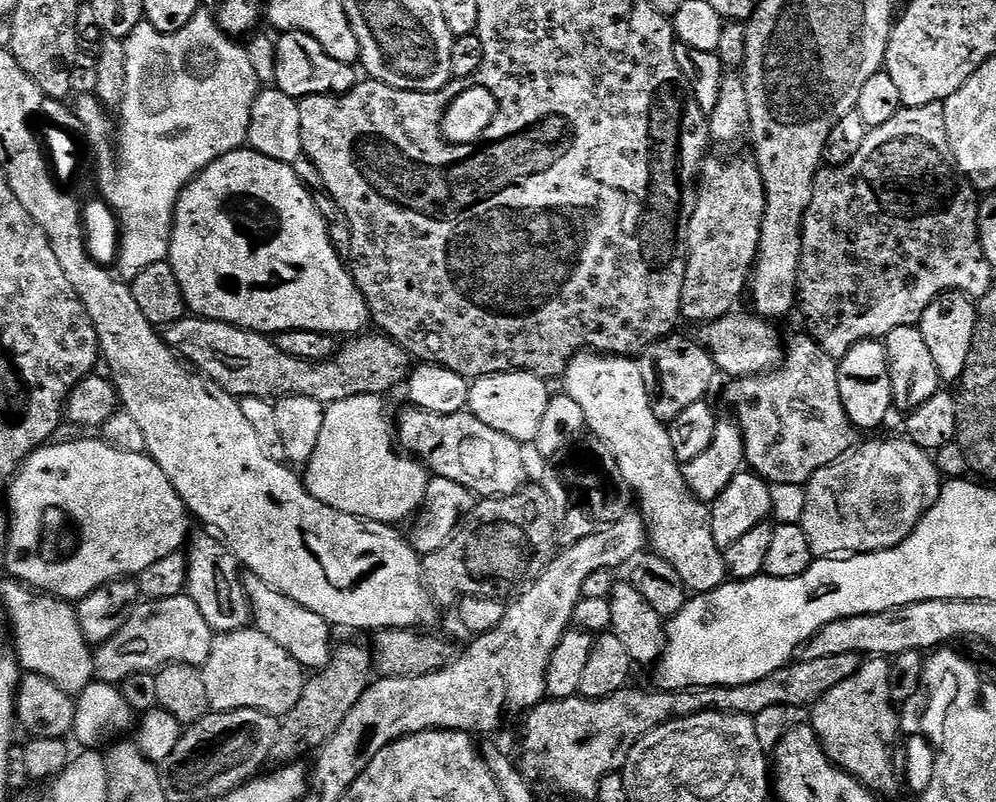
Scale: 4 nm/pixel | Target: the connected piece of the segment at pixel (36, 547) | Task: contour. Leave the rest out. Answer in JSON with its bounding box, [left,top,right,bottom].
[2,438,190,602]

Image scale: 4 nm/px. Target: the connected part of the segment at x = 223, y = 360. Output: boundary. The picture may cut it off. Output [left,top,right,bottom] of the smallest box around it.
[162,318,414,406]

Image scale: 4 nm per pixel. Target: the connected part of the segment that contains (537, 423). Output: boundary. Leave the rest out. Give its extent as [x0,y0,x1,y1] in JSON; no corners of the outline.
[467,372,550,445]

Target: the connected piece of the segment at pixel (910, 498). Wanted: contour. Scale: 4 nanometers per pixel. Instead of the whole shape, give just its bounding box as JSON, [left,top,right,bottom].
[800,438,942,558]

